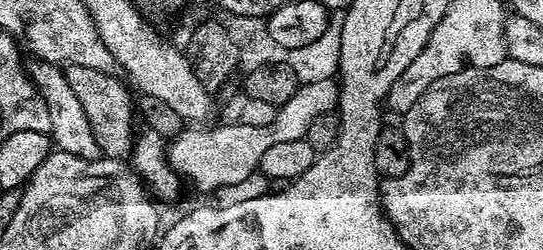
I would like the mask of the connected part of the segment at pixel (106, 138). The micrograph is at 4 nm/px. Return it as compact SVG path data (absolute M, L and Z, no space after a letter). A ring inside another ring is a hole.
M65 66L64 72L67 84L71 84L71 92L75 92L79 104L83 104L83 116L87 116L87 124L91 124L98 151L106 158L128 159L135 139L135 98L129 95L130 87L120 77L113 78L112 73L104 74L95 68Z

